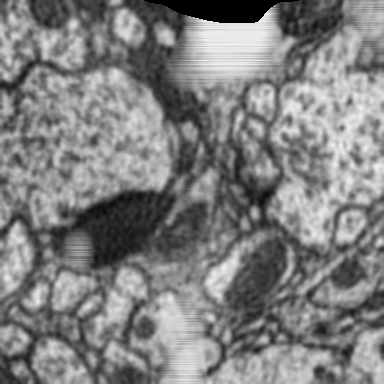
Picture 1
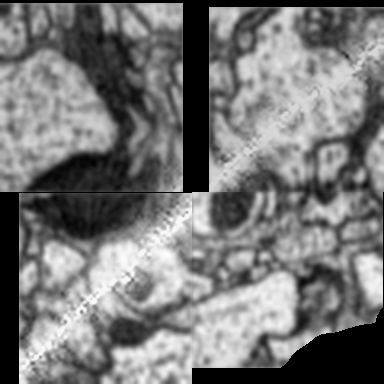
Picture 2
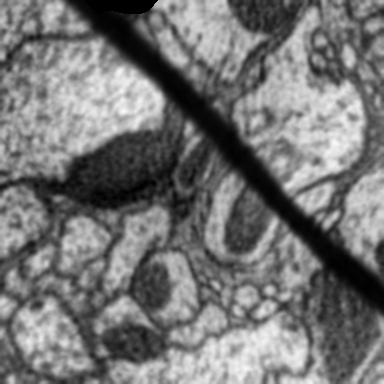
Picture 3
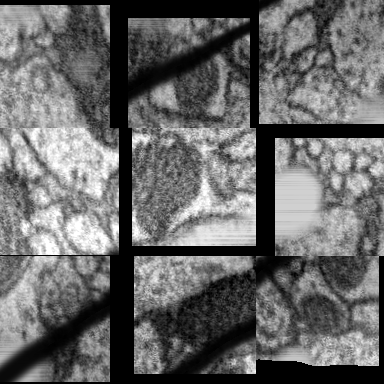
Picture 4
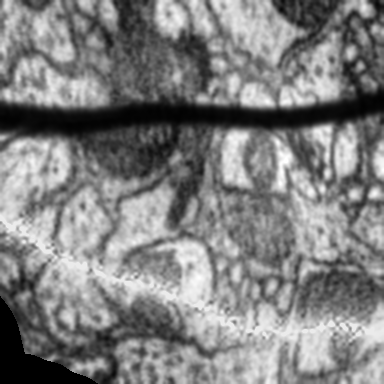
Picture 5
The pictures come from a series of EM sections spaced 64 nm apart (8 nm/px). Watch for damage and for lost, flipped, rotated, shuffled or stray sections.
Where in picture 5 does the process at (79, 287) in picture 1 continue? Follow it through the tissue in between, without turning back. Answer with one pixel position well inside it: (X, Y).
(83, 222)

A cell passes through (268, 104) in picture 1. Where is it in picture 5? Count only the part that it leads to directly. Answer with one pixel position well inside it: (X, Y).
(257, 101)

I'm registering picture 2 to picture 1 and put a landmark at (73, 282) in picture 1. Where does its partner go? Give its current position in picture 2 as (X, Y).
(59, 259)

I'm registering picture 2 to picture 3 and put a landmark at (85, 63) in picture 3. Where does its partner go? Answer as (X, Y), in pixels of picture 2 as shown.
(24, 83)

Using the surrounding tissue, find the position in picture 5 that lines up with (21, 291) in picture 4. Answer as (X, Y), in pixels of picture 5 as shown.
(330, 43)

